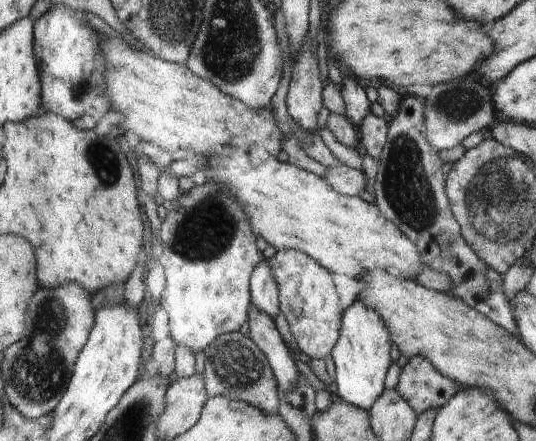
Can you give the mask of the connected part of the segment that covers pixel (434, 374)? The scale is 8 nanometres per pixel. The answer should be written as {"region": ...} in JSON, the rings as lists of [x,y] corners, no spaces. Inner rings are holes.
{"region":[[[414,355],[401,368],[396,390],[411,407],[421,412],[438,410],[461,390],[461,386],[446,377],[425,356]]]}

